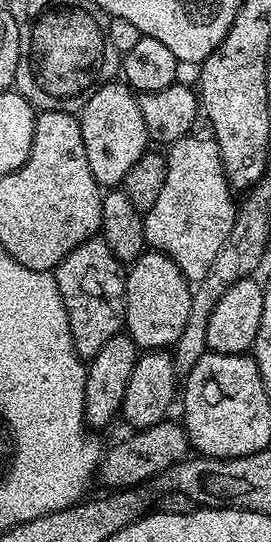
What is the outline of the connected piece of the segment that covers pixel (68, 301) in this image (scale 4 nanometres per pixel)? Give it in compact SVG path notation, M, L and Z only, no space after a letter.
M93 236L82 244L78 244L78 248L70 252L70 256L63 258L54 273L58 292L62 296L62 304L66 308L74 348L79 352L81 359L91 360L102 349L102 344L106 344L106 340L110 340L115 334L124 330L125 267L114 256L114 252L110 252L110 244L106 244L103 237Z

